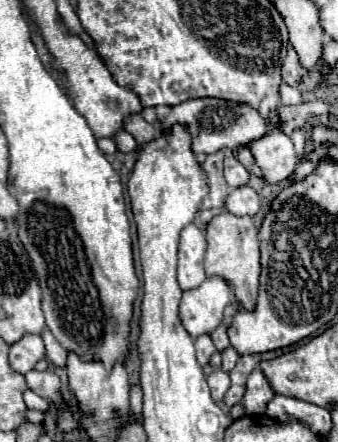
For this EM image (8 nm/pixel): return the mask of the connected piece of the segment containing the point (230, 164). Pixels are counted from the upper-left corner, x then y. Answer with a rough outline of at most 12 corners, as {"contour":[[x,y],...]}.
{"contour":[[235,152],[225,158],[225,182],[239,188],[249,182],[249,172],[235,158]]}

